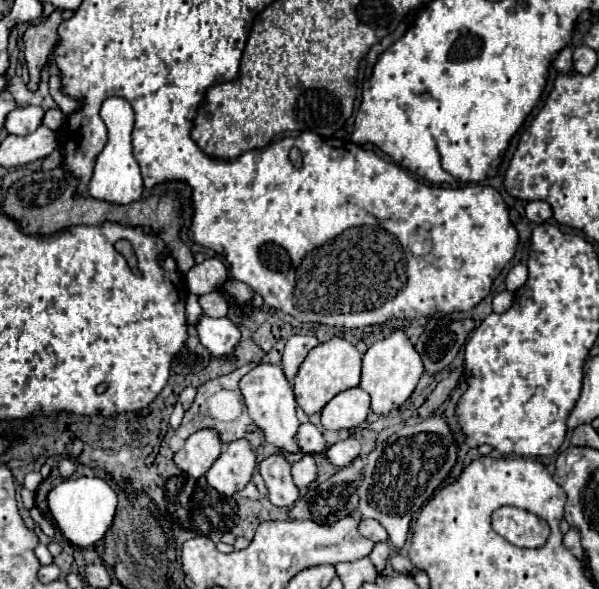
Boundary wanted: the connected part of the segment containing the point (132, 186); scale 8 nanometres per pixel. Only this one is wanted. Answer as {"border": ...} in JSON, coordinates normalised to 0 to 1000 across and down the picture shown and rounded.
{"border":[[[180,166],[170,177],[167,197],[180,217],[180,244],[160,268],[160,282],[157,282],[157,295],[154,295],[147,326],[150,326],[150,333],[157,333],[164,340],[184,340],[190,346],[227,343],[237,333],[240,316],[237,316],[230,275],[220,261],[220,234],[217,231],[220,231],[220,217],[224,217],[224,187],[207,166]]]}

